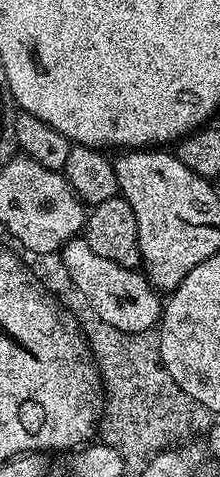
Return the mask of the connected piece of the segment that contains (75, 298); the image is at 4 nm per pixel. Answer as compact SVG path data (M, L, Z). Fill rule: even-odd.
M60 252L38 253L32 260L31 268L34 275L61 302L63 308L72 313L73 318L81 326L82 333L85 334L85 340L89 342L89 350L93 352L93 360L97 362L97 369L101 373L103 390L103 412L99 422L99 437L101 433L100 440L106 445L115 447L115 451L119 451L119 439L127 439L129 427L133 427L135 423L143 423L145 415L149 415L149 409L153 405L153 395L157 397L157 393L153 393L153 389L161 391L161 389L165 389L165 383L171 380L171 375L161 362L161 352L156 340L149 333L128 333L119 331L119 327L111 327L111 323L103 323L103 319L99 319L99 315L95 315L95 311L87 303L87 295L83 295L83 291L79 291L79 287L75 283L71 283L71 279L67 275L67 267L63 267L61 262Z

